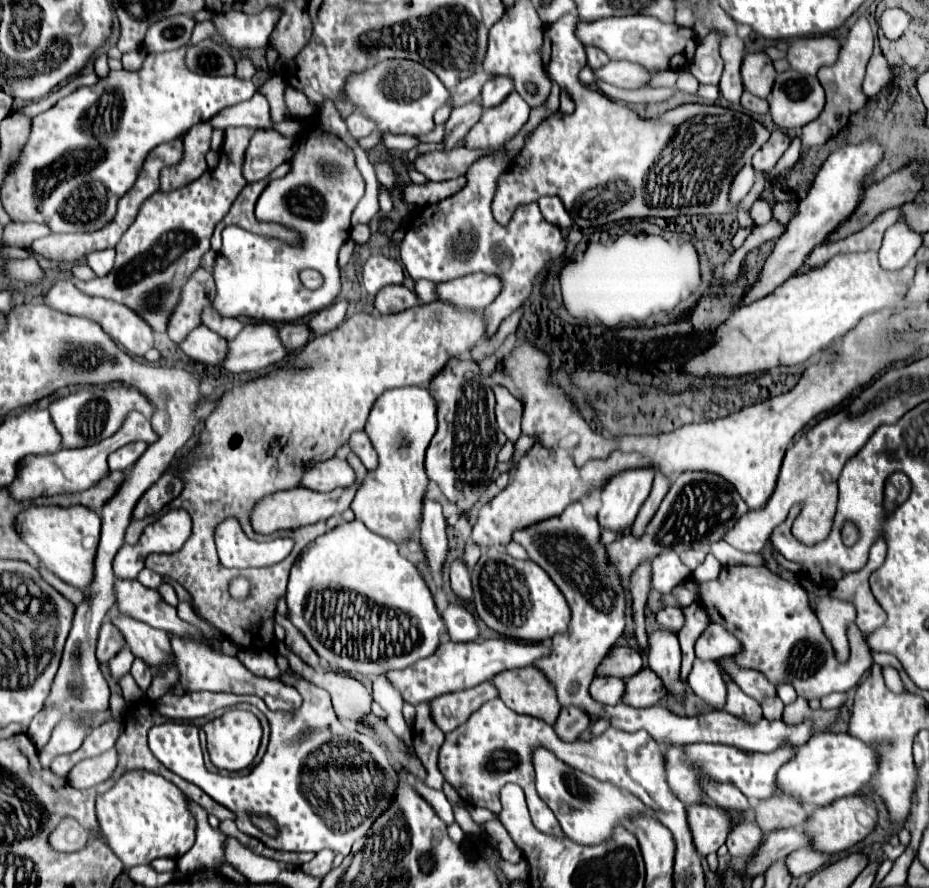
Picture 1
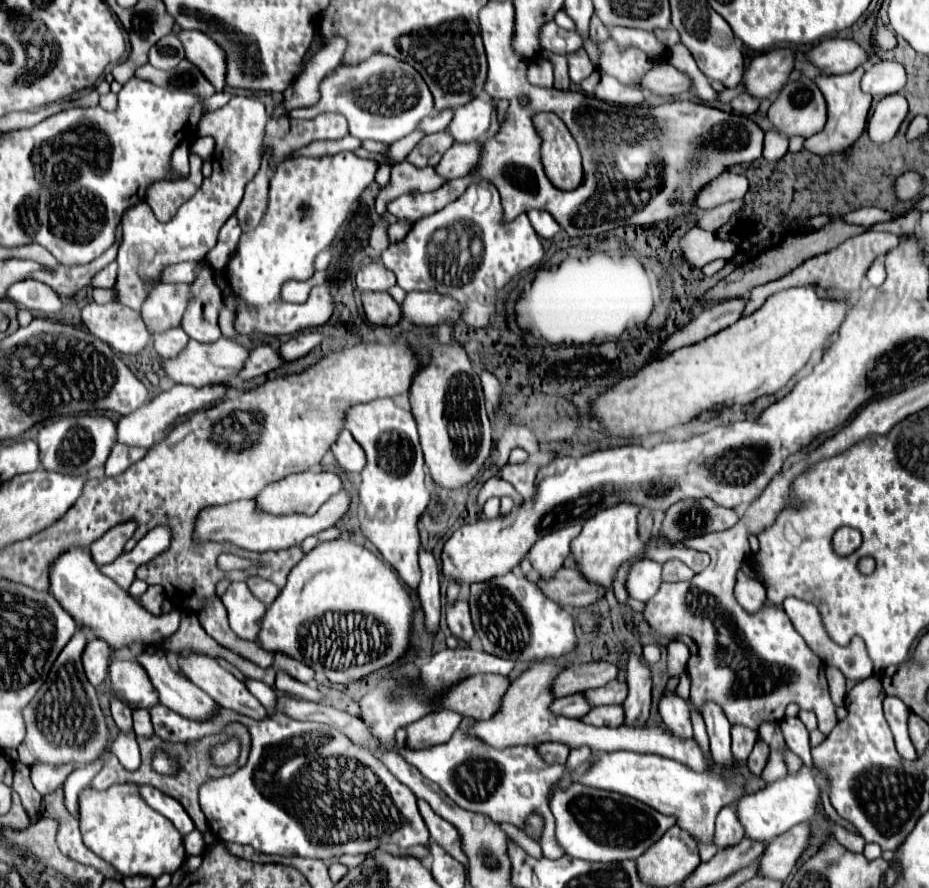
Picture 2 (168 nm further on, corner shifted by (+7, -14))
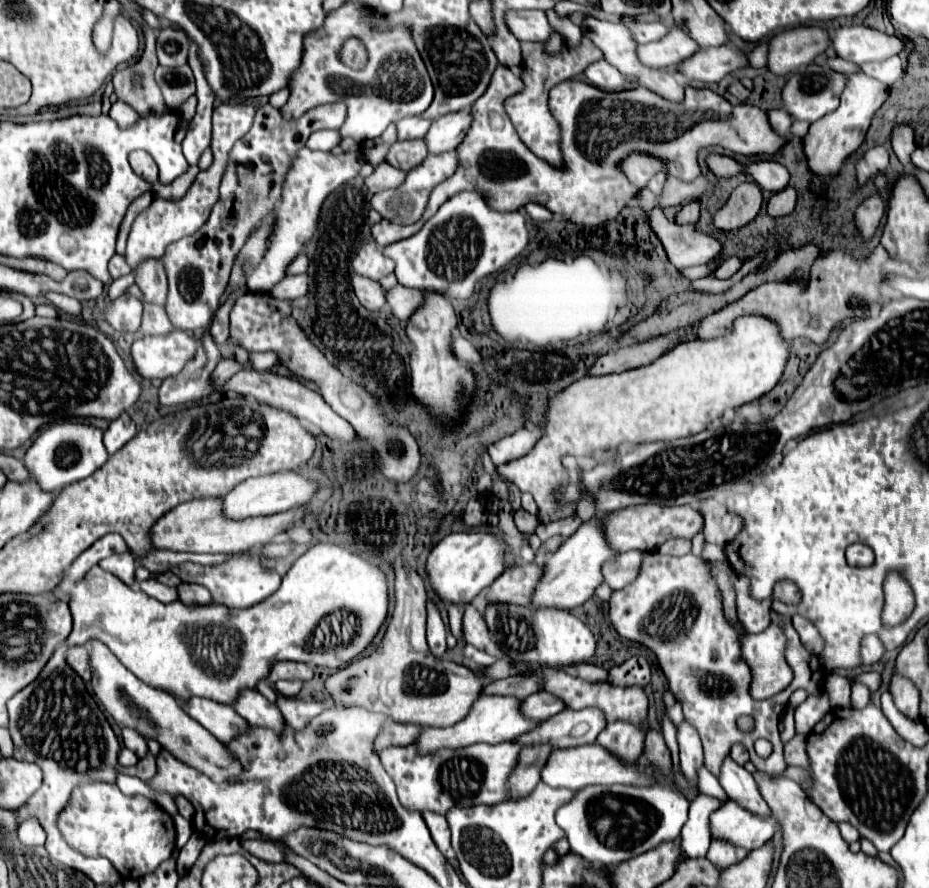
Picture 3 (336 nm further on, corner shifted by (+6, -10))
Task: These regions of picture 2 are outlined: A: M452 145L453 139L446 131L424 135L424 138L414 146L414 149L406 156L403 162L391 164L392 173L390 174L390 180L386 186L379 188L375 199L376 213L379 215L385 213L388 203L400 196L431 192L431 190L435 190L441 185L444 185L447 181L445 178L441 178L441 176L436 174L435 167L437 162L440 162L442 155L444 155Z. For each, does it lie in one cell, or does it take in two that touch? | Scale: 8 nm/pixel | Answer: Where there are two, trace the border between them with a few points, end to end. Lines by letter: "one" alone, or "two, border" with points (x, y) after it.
A: two, border (405, 160), (418, 167), (426, 165), (434, 167)

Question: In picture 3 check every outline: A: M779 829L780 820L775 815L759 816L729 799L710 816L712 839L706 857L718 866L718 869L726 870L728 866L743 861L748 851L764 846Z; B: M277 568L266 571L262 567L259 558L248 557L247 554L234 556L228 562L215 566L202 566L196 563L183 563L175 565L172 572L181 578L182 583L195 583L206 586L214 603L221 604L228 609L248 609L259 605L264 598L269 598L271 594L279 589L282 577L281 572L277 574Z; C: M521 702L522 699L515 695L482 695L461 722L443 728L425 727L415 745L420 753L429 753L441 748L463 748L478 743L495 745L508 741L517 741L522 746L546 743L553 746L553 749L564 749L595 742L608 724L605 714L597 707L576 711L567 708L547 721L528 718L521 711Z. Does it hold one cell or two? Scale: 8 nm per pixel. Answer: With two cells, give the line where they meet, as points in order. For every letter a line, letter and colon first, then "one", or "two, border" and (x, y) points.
A: two, border (712, 838), (720, 837), (748, 850)
B: one
C: two, border (542, 722), (526, 733), (523, 733), (516, 740)

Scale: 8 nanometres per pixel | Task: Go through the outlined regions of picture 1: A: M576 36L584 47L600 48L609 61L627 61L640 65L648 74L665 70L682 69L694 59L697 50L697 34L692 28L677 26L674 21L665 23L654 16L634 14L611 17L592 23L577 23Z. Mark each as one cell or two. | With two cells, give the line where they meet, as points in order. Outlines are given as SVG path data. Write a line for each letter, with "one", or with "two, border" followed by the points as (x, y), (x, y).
A: one

